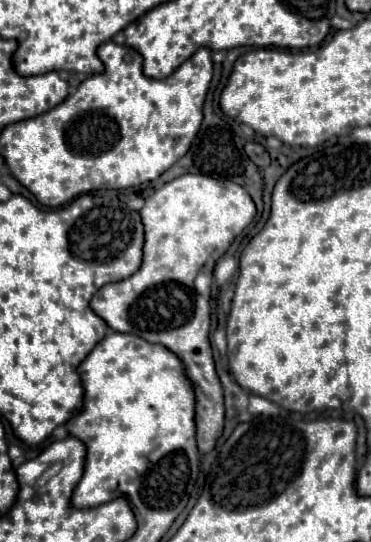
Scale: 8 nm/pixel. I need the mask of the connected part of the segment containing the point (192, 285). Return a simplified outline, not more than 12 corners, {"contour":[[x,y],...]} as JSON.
{"contour":[[182,175],[140,209],[140,269],[92,311],[178,355],[200,453],[224,397],[210,283],[254,219],[232,181]]}

